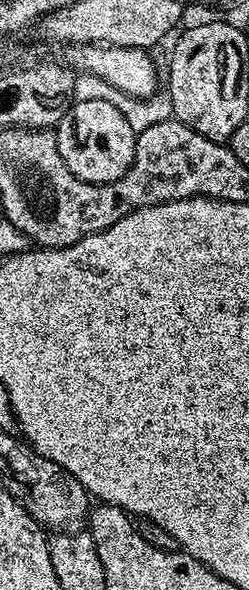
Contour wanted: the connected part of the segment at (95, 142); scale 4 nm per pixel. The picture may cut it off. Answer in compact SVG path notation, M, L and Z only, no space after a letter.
M103 99L74 100L65 118L55 127L59 155L71 167L71 175L87 183L111 183L133 165L137 134L131 123L123 119L123 111Z

